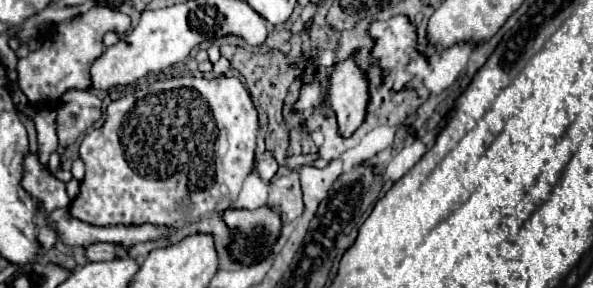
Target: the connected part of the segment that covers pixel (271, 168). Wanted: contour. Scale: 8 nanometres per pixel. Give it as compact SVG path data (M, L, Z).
M266 153L266 157L256 165L256 169L258 169L258 173L260 173L260 179L268 185L268 183L270 183L270 179L276 175L278 165L276 165L276 161L272 159L272 155L270 155L270 153Z

